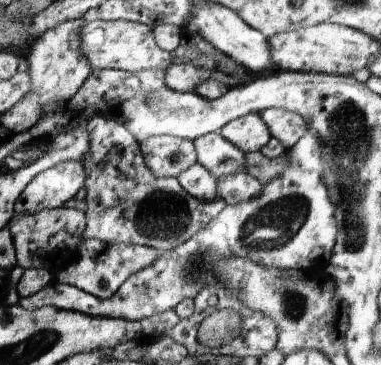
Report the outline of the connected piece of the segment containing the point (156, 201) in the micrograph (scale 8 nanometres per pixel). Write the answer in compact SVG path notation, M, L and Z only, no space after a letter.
M94 115L87 134L91 152L83 162L88 179L85 183L87 207L85 226L81 229L82 240L95 241L102 247L118 242L146 244L165 253L191 240L198 229L204 229L210 219L220 215L227 206L222 197L209 202L196 199L174 176L152 175L153 170L145 161L141 144L121 122Z

